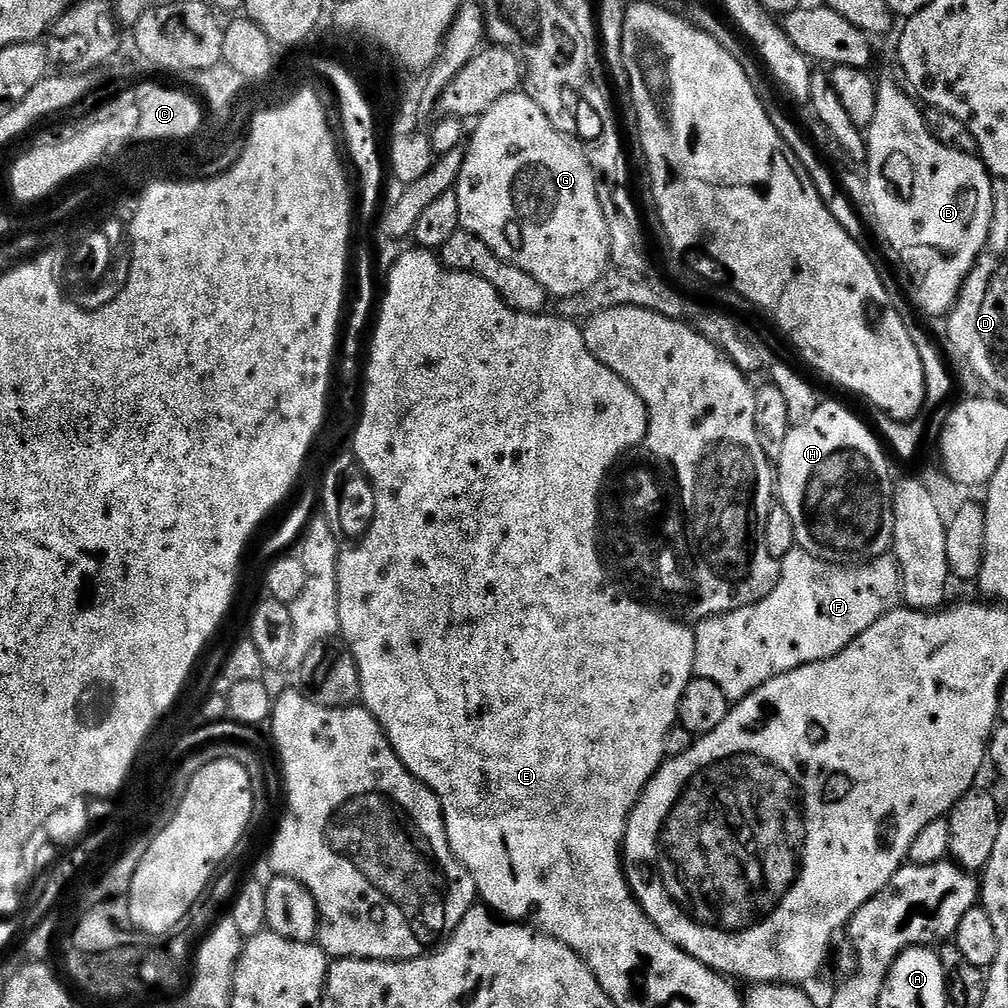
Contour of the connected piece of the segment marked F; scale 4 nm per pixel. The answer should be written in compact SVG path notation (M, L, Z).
M795 547L779 561L779 566L776 585L766 598L745 608L701 620L695 625L695 675L714 682L714 686L718 686L718 690L722 690L729 701L745 700L755 688L770 682L770 678L798 670L807 664L822 662L826 658L834 658L862 633L870 630L874 622L881 620L901 603L900 568L888 554L877 556L875 560L841 566L828 564L817 556L811 556L806 550Z

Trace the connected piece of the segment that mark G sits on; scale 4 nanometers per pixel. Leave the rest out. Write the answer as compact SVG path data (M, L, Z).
M520 90L512 92L509 96L498 98L498 102L494 102L494 106L490 106L490 110L486 110L484 115L475 121L475 124L476 129L474 129L473 132L471 129L470 139L467 141L466 147L464 148L462 170L458 174L456 187L454 189L456 197L458 198L460 228L463 229L463 231L474 234L478 238L482 238L482 242L486 242L486 246L490 246L490 250L494 250L494 254L498 254L498 258L502 258L506 262L510 262L514 266L526 270L526 274L530 274L536 278L545 290L548 291L549 297L563 298L566 296L573 296L582 290L592 288L593 285L600 280L600 277L609 271L610 261L608 259L606 218L602 218L602 206L598 206L596 179L592 176L592 171L586 162L583 151L581 151L569 137L562 135L561 132L553 126L550 122L550 118L546 118L546 114L542 114L538 102L534 102L527 94Z

